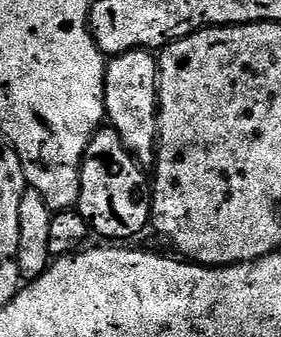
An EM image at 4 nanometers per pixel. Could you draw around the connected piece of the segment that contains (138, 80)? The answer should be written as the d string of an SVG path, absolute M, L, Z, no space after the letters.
M132 50L122 54L112 55L105 67L105 116L108 125L116 130L123 140L127 152L142 167L154 165L157 153L157 76L159 73L159 58L151 50Z

